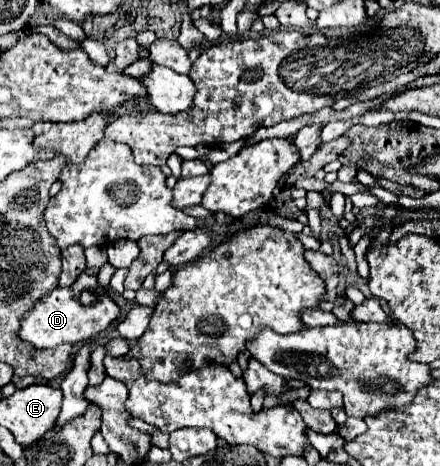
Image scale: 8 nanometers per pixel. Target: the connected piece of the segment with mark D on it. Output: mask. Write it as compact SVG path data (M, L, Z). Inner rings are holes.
M82 273L74 285L70 285L66 289L56 287L52 293L48 293L48 297L40 299L40 303L24 317L18 335L20 335L20 339L32 343L38 349L56 347L62 343L76 345L76 343L82 343L86 339L96 337L102 331L106 331L118 317L120 317L118 303L108 295L108 291L104 287L98 285L96 277ZM86 289L88 291L92 289L94 293L98 293L98 301L88 305L88 307L80 303L80 293Z

